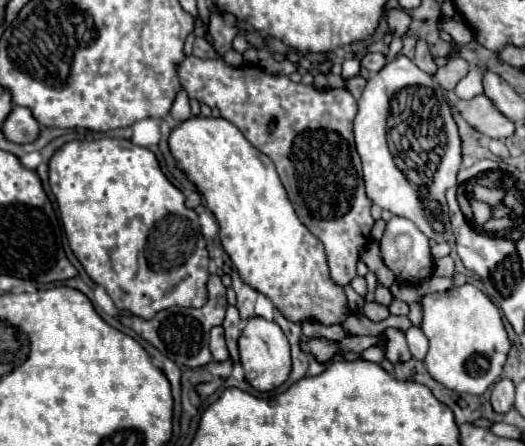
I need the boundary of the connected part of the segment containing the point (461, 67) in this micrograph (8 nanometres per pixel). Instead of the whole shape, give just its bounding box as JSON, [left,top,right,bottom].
[434,56,468,90]

